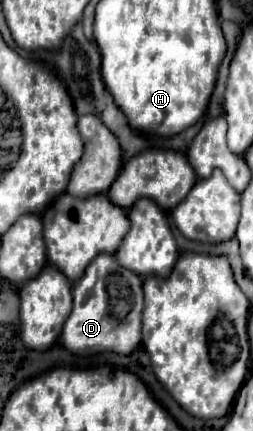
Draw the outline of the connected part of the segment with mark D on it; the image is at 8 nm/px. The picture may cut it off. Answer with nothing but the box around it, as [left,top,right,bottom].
[60,253,142,355]

